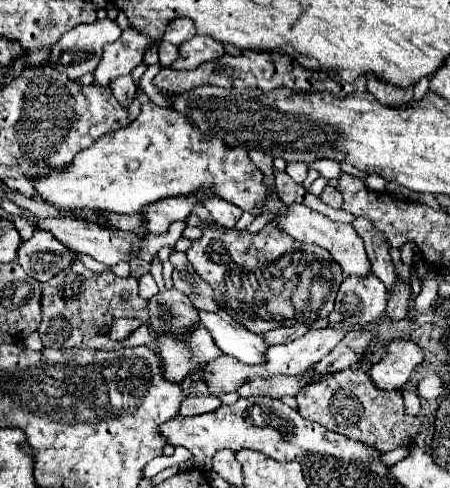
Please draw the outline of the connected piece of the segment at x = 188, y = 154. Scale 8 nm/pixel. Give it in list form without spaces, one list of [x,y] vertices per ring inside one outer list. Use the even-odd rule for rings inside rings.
[[[154,103],[142,105],[142,113],[128,127],[114,133],[106,133],[92,147],[80,151],[74,157],[72,165],[68,165],[68,169],[50,171],[48,177],[34,179],[34,189],[46,203],[56,207],[64,209],[88,207],[112,213],[138,213],[146,205],[168,197],[184,197],[184,195],[194,195],[198,191],[210,191],[210,195],[222,197],[224,201],[234,203],[242,211],[260,217],[264,213],[264,203],[276,197],[276,185],[266,187],[262,171],[248,157],[248,149],[240,149],[240,145],[236,149],[228,149],[228,145],[224,145],[224,141],[220,141],[218,137],[200,133],[196,125],[188,121],[188,117],[180,117],[180,113],[158,107]]]

